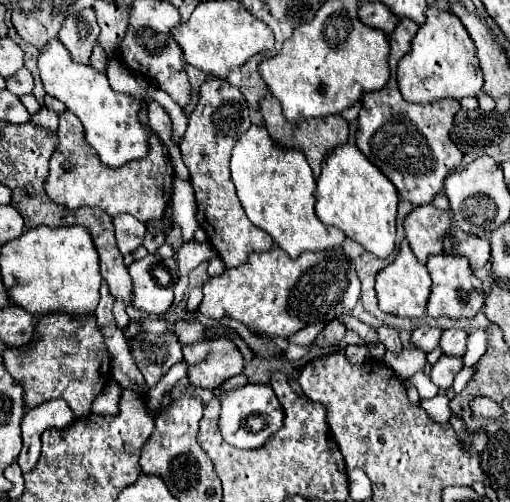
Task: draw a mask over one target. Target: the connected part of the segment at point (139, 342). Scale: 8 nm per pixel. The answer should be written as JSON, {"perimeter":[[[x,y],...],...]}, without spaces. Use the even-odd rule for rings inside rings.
{"perimeter":[[[148,332],[138,334],[130,340],[130,350],[148,388],[154,388],[168,368],[182,360],[182,346],[172,332],[162,336]]]}

